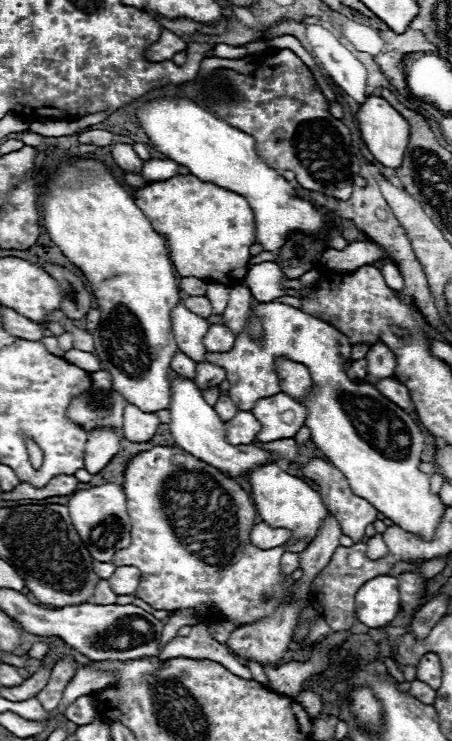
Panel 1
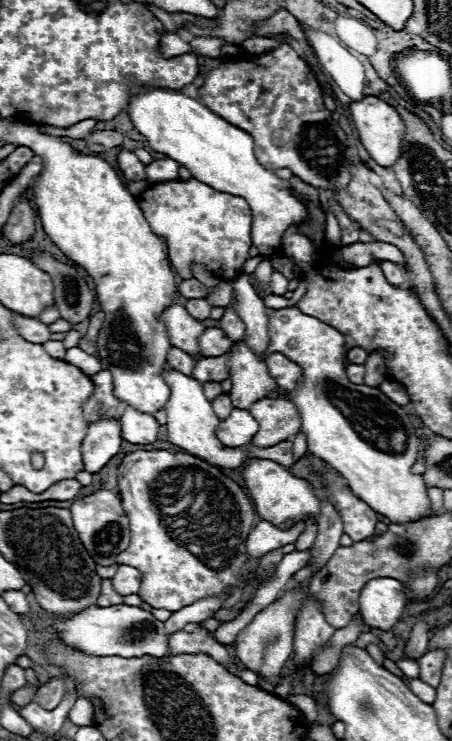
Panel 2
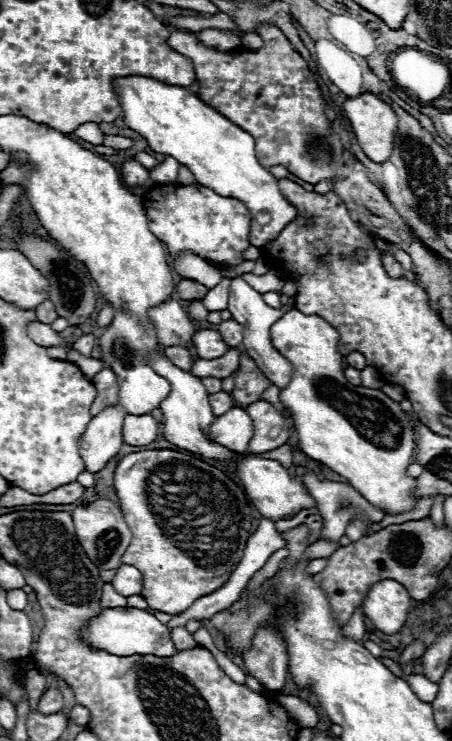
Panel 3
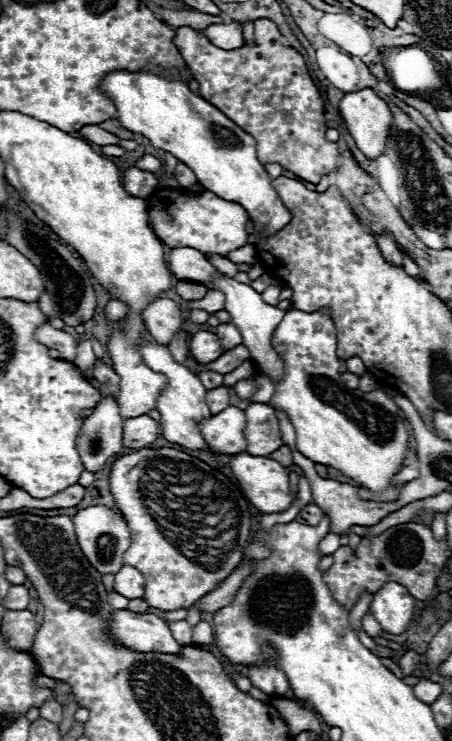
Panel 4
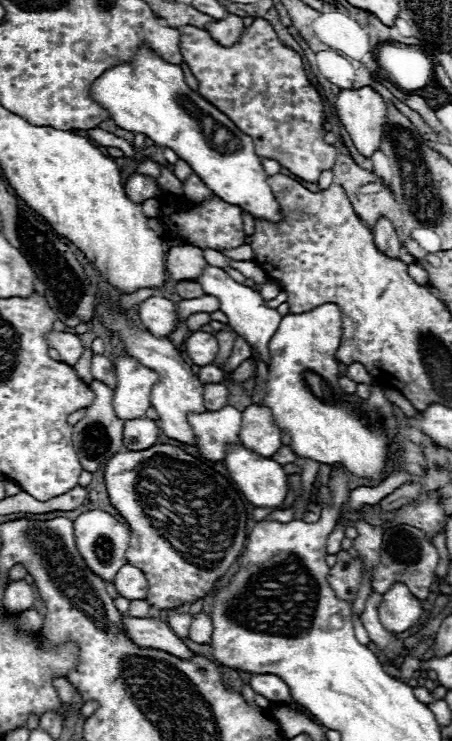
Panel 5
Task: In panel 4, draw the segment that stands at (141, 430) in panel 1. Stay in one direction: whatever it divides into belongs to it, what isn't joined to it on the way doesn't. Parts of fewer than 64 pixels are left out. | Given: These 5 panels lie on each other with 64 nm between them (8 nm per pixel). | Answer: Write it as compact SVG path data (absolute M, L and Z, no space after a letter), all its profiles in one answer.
M138 416L124 420L124 446L126 448L148 448L158 436L158 422L150 416Z

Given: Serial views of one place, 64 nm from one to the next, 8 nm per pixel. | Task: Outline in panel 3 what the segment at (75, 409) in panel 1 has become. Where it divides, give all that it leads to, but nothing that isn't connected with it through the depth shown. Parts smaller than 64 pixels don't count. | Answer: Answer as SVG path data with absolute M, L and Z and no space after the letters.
M102 368L96 376L94 376L94 386L98 390L98 396L90 408L90 414L96 416L100 410L104 410L106 406L116 406L118 404L118 382L116 382L116 374L108 368Z

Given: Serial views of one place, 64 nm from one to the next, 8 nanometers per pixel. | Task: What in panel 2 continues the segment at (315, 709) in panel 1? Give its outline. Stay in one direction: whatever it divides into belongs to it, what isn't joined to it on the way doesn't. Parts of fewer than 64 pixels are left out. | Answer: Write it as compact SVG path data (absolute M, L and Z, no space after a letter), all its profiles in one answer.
M294 694L294 696L288 696L284 698L286 702L290 702L306 720L306 724L314 724L316 722L316 716L318 716L318 710L316 710L316 702L310 698L310 696L302 696L302 694Z

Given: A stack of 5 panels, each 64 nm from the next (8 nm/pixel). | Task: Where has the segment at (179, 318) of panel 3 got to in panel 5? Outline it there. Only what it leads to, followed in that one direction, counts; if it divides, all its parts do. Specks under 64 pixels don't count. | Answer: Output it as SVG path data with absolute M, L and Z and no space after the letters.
M152 296L140 302L138 316L140 316L140 322L156 336L170 336L170 332L178 324L176 306L162 296Z

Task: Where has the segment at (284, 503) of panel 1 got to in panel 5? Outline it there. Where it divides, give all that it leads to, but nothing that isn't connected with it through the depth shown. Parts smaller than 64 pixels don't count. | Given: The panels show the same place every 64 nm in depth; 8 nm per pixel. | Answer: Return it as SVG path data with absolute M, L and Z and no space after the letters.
M228 444L226 446L226 468L230 478L238 484L240 492L258 508L276 508L284 502L286 498L286 472L282 470L282 466L270 458L262 458L258 454L254 454L252 450L238 446L238 444Z

